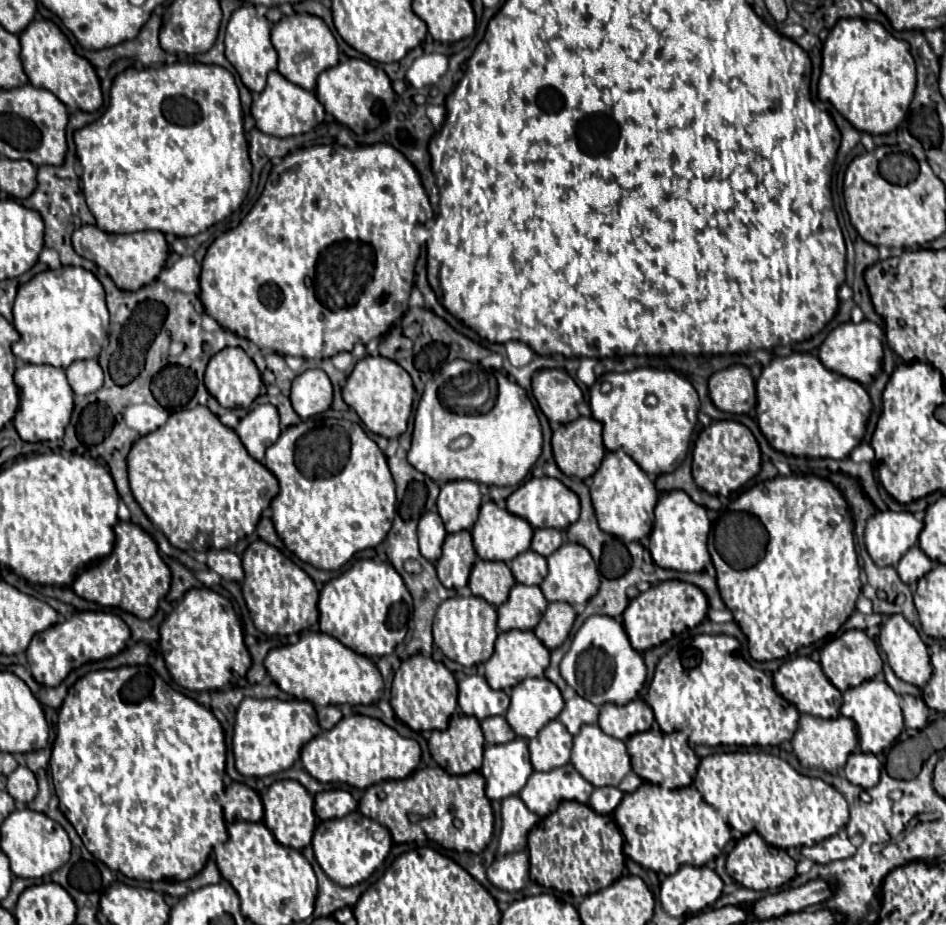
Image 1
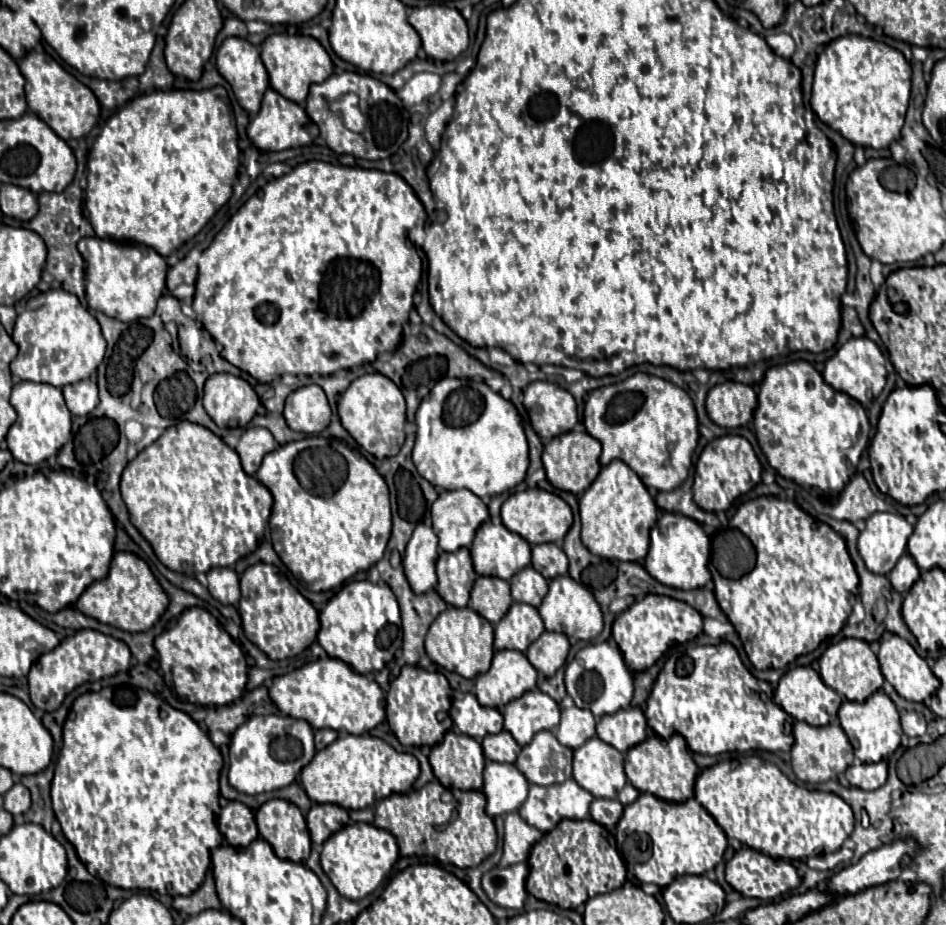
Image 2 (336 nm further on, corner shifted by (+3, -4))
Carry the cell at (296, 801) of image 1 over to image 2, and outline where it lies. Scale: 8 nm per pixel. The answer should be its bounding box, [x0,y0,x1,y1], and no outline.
[256,799,310,863]

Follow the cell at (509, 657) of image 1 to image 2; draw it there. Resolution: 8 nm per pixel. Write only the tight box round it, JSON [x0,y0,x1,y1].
[474,651,536,709]

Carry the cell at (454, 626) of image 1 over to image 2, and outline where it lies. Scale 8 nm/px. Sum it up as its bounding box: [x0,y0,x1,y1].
[426,607,494,679]

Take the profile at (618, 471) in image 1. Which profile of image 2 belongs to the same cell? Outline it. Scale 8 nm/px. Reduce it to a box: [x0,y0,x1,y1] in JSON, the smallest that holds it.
[580,459,658,561]

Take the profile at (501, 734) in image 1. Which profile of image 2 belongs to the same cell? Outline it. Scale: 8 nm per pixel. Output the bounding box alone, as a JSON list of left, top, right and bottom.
[482,731,520,763]

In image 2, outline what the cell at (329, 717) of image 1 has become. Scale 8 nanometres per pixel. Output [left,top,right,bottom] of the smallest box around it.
[316,729,338,749]

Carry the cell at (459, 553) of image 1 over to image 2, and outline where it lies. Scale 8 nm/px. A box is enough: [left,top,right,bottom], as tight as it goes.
[436,547,476,607]

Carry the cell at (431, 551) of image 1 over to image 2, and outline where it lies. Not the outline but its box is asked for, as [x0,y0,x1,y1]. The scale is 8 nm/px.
[404,523,438,595]

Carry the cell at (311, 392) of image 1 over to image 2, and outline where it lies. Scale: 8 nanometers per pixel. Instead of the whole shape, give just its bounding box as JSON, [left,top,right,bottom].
[284,385,330,435]

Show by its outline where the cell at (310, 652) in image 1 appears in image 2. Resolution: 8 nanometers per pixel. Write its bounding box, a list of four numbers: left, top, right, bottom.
[270,657,386,735]

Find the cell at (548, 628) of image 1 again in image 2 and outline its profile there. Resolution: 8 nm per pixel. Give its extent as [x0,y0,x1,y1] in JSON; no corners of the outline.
[526,631,570,677]

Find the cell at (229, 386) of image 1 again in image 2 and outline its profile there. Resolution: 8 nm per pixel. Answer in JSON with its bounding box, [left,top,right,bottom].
[204,373,260,427]

